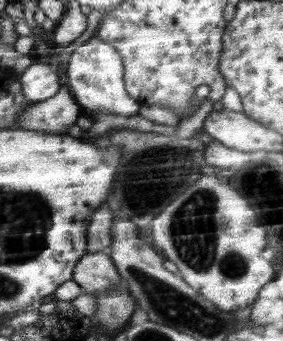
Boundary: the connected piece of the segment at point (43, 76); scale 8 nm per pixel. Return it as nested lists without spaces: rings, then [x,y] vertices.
[[[33,63],[18,76],[22,92],[32,103],[40,102],[54,96],[60,87],[59,74],[52,70],[50,64]]]

